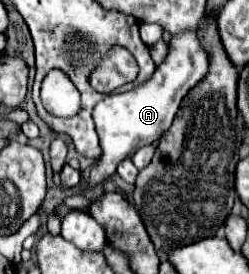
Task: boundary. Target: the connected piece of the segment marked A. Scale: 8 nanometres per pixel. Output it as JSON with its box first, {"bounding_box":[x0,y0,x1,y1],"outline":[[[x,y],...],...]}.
{"bounding_box":[88,29,210,187],"outline":[[[186,29],[172,35],[166,59],[156,67],[154,75],[148,81],[140,83],[130,91],[106,95],[106,99],[102,99],[92,113],[96,123],[96,133],[100,137],[102,155],[96,161],[96,165],[90,167],[88,185],[94,187],[110,179],[124,157],[132,157],[134,151],[138,151],[140,147],[160,139],[162,133],[172,125],[180,101],[186,97],[190,87],[194,87],[208,75],[208,67],[210,67],[208,53],[202,45],[202,39],[198,37],[198,29]]]}

